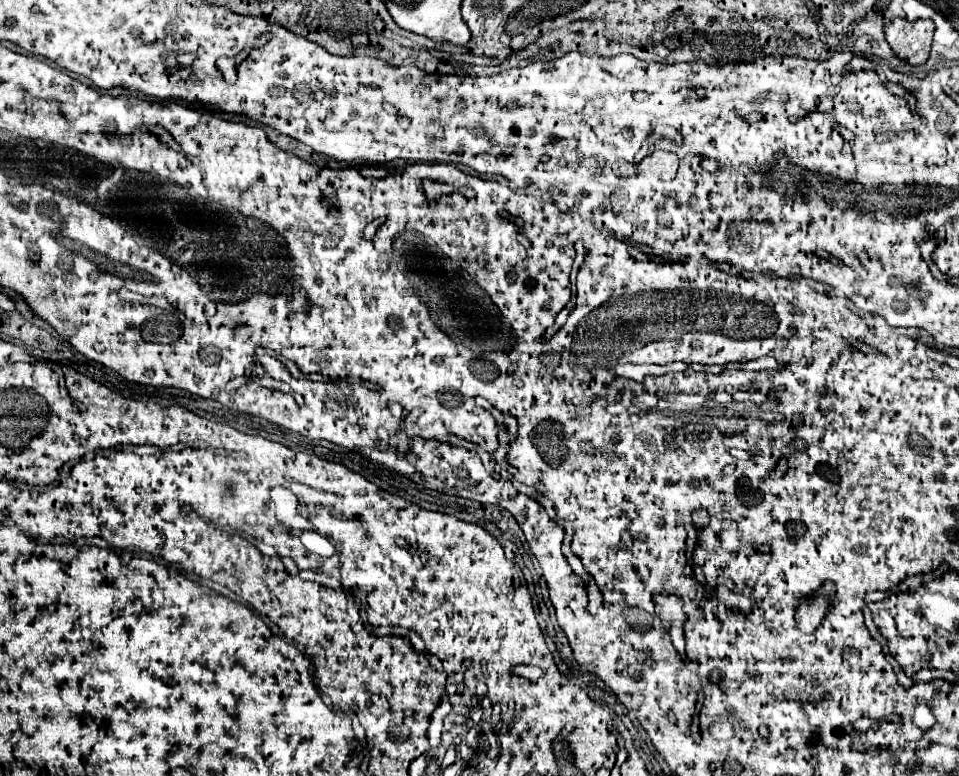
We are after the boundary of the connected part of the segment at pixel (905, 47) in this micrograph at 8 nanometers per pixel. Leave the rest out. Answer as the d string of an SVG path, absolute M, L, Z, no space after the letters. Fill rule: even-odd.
M891 18L885 26L885 38L901 60L919 66L929 58L933 30L933 20L909 22L905 18Z

